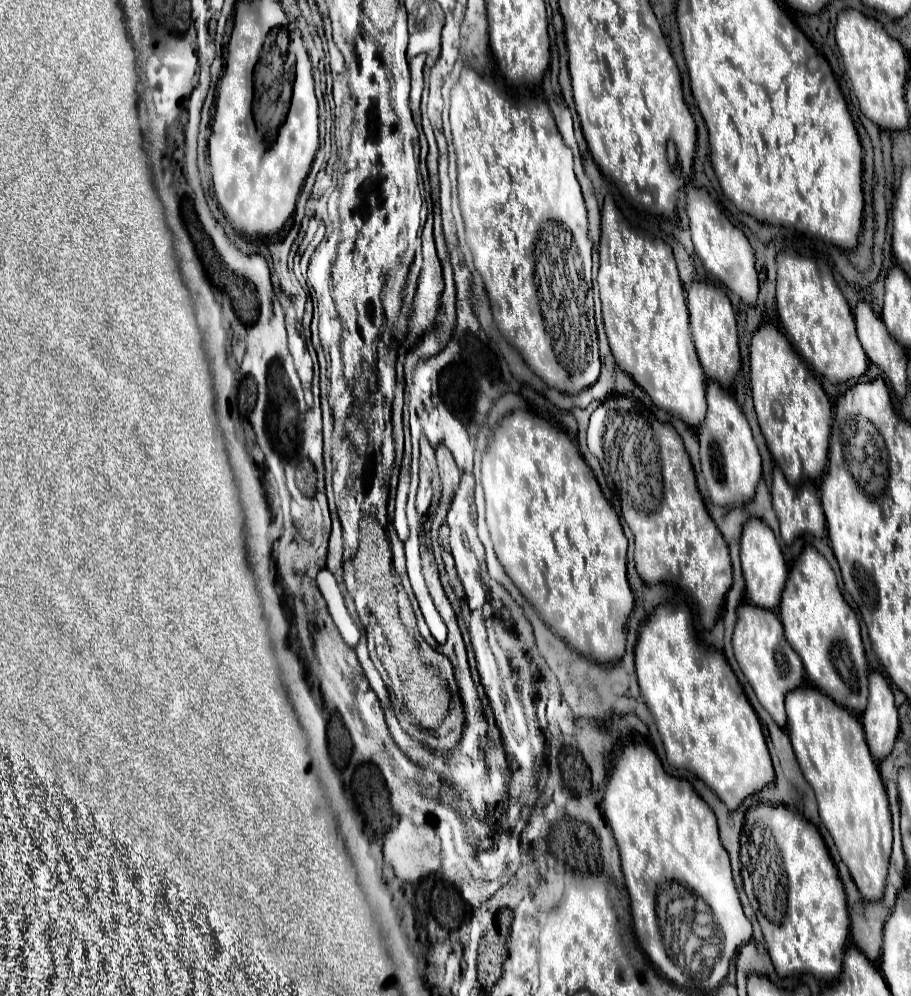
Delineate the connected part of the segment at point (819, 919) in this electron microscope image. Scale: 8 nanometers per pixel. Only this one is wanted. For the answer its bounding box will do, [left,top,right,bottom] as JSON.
[740,804,850,980]

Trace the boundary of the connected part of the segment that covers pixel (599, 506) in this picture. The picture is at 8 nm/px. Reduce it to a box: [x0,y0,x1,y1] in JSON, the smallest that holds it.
[482,410,634,664]

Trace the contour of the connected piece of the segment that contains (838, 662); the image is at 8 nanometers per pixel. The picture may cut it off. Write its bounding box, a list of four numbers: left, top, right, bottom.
[780,546,868,716]

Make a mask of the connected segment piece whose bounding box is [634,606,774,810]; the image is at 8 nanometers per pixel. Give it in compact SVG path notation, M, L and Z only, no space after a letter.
M660 606L640 628L636 674L644 702L656 720L668 762L694 772L716 796L736 810L744 796L774 780L774 768L760 720L724 654L702 648L694 638L686 606Z

